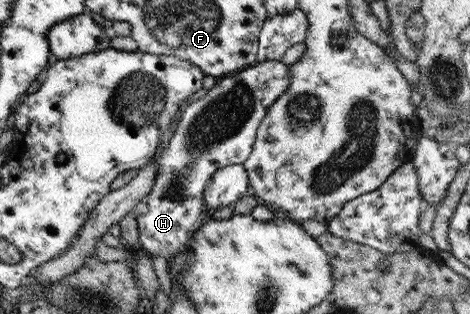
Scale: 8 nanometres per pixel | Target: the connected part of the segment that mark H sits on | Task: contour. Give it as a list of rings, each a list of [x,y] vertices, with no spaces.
[[[279,60],[254,63],[216,80],[202,98],[183,104],[173,132],[169,132],[167,143],[164,143],[165,146],[154,159],[159,163],[154,185],[132,209],[138,227],[137,250],[142,251],[150,259],[159,256],[170,261],[174,253],[188,249],[194,233],[208,216],[201,202],[206,182],[209,181],[214,170],[232,164],[241,164],[248,157],[253,149],[257,125],[266,113],[267,107],[286,89],[289,82],[287,69],[288,65],[282,64]]]

